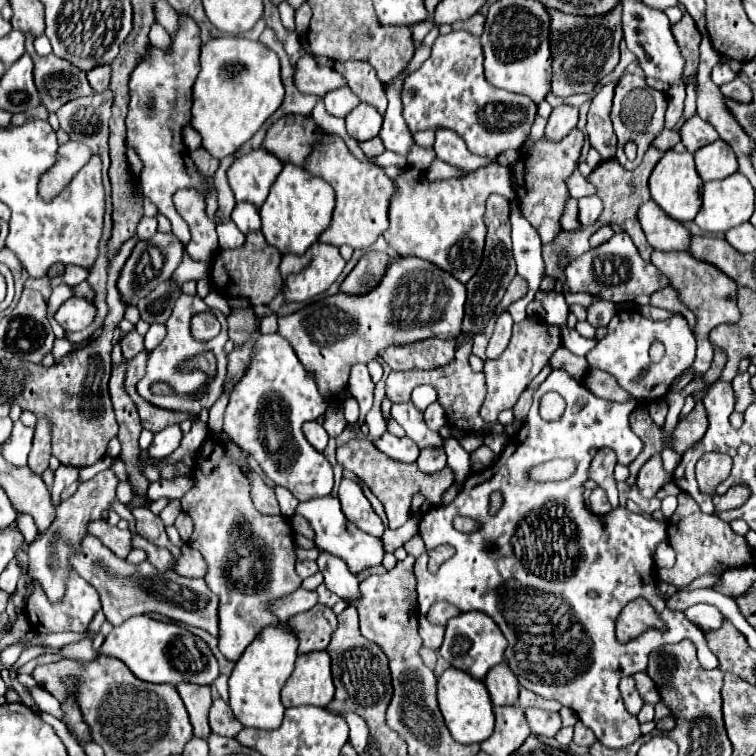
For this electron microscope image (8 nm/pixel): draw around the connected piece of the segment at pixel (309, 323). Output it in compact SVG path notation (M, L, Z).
M402 257L394 261L380 285L370 291L368 295L332 295L324 297L316 303L306 305L304 309L280 317L278 319L278 333L288 339L288 343L294 347L298 359L302 365L316 377L316 383L320 387L320 393L324 397L334 399L340 395L348 385L348 373L354 363L368 363L378 357L382 349L394 343L410 343L420 341L428 337L440 337L440 339L456 339L460 335L460 325L464 317L464 303L466 303L466 287L454 279L450 273L438 269L436 265L420 259L420 257Z

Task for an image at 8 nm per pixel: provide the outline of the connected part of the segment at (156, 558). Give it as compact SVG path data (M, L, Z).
M132 537L132 545L134 547L140 547L140 549L144 549L144 551L148 551L148 561L156 567L156 569L160 569L160 571L166 571L166 569L170 569L172 567L172 563L174 563L174 557L172 557L172 553L166 549L166 547L156 547L156 545L152 545L152 543L148 543L148 541L144 541L144 537Z

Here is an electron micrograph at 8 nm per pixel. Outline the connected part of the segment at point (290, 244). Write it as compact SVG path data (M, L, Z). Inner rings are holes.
M286 163L270 187L268 199L260 207L262 233L266 241L274 245L280 253L302 255L312 243L318 241L320 233L330 225L334 213L334 205L336 205L334 189L320 177L312 176L302 168Z

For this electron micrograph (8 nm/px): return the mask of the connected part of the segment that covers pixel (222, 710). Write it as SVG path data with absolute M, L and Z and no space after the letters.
M216 699L210 709L210 729L224 737L236 737L242 731L240 721L232 715L232 709L226 701Z

